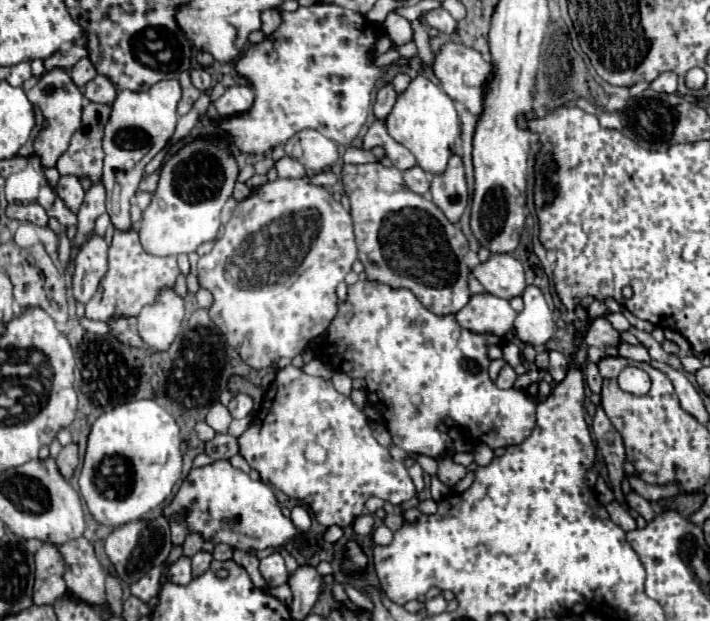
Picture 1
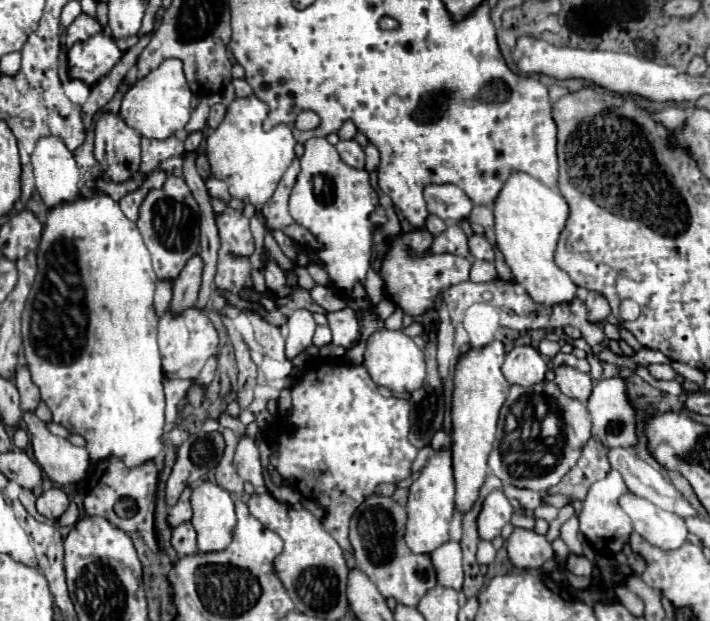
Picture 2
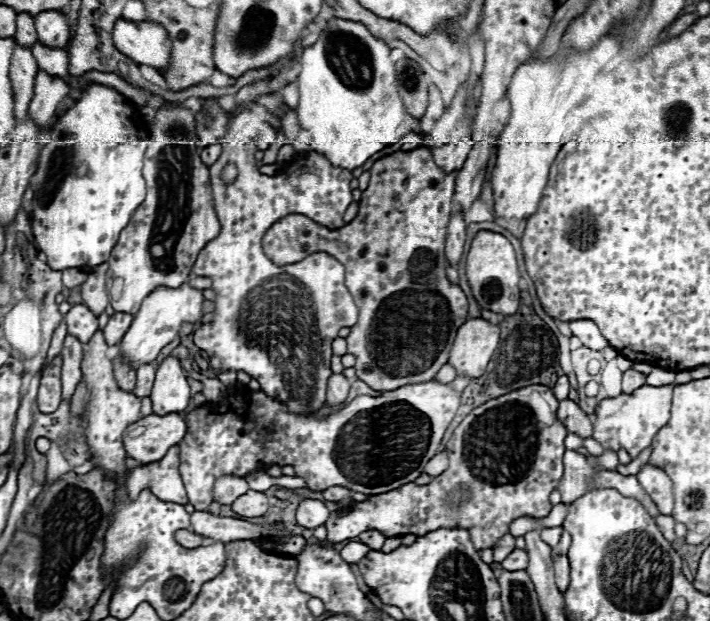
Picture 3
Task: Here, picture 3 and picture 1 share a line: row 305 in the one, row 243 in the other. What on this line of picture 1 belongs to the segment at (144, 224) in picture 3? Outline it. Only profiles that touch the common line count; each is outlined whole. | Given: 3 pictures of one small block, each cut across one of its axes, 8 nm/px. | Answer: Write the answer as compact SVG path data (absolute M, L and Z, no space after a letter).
M116 230L108 248L108 272L98 284L92 300L86 304L86 318L112 322L116 318L138 316L144 306L156 302L162 290L174 288L178 274L176 256L152 256L144 252L136 230Z

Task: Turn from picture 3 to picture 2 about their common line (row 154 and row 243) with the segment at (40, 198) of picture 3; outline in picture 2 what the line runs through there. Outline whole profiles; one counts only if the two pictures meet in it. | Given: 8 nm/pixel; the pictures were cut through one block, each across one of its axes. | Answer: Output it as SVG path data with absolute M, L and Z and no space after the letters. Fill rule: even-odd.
M98 192L90 198L62 202L48 212L38 246L38 274L22 312L26 362L34 384L42 392L42 400L52 410L54 422L86 438L86 450L92 462L118 456L132 468L160 454L160 436L164 428L164 373L160 346L156 344L160 318L156 318L152 306L154 288L156 274L152 270L150 252L136 224L122 214L118 202L108 194ZM96 334L102 336L106 348L96 348Z

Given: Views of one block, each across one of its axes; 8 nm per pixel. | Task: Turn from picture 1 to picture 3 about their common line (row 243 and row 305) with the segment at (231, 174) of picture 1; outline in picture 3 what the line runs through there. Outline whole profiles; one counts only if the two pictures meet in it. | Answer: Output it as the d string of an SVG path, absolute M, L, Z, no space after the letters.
M184 282L178 288L166 288L166 286L156 288L154 292L150 292L144 298L138 314L134 316L128 332L124 334L124 338L120 342L120 354L132 366L154 362L156 356L160 354L160 350L164 346L168 346L174 338L178 338L178 332L180 332L184 322L190 322L190 324L200 322L200 318L206 314L204 312L204 300L206 298L202 296L202 290L192 288L188 282Z

